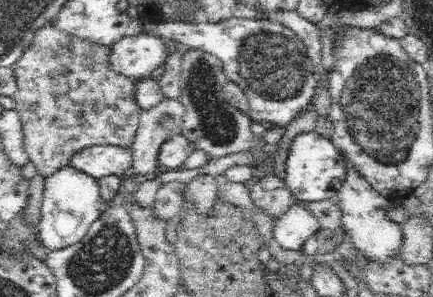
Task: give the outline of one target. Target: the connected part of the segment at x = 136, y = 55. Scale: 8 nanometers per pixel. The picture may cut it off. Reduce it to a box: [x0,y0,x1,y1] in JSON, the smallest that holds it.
[105,32,168,81]

